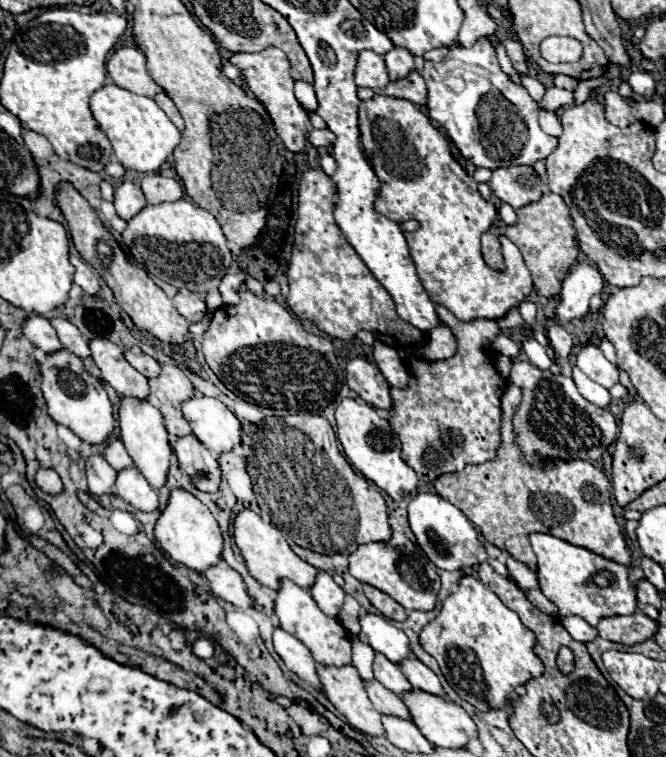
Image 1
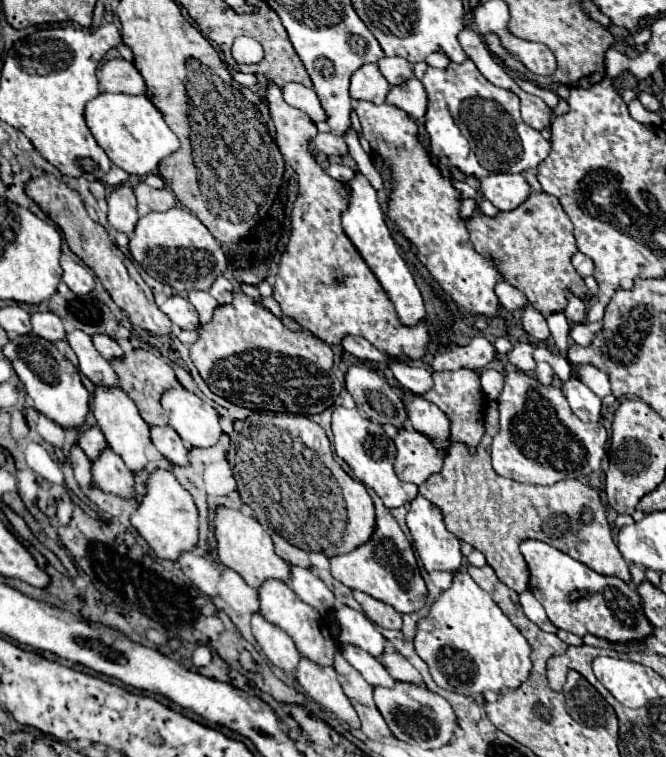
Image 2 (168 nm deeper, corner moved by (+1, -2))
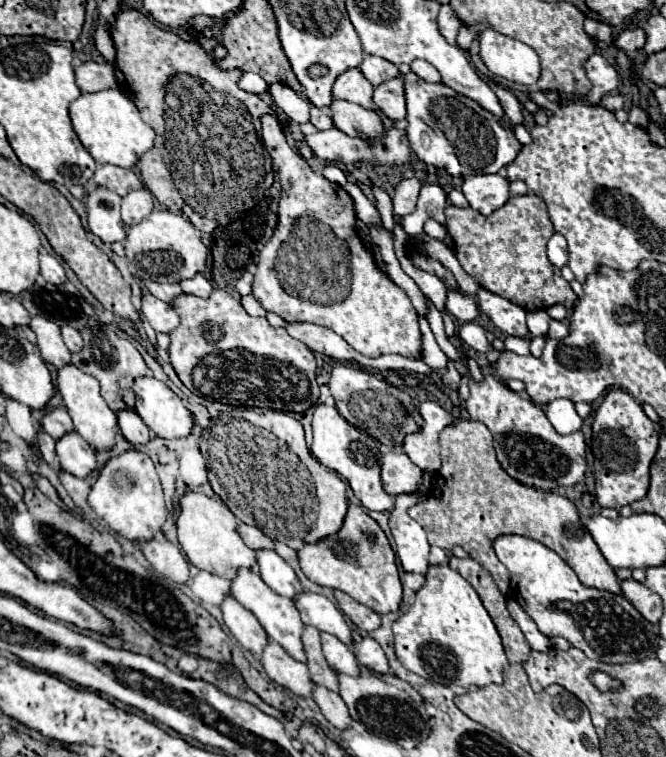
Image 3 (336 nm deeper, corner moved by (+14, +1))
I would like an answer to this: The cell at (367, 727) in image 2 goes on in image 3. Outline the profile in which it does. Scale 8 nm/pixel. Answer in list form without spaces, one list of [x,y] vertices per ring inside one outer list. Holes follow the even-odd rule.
[[[314,685],[314,695],[312,699],[316,701],[320,713],[336,727],[336,729],[346,729],[352,725],[352,717],[348,715],[348,707],[342,703],[340,695],[326,689],[326,687],[318,687]]]

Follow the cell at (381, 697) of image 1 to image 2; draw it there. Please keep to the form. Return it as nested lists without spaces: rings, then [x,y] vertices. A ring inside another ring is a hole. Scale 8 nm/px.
[[[335,654],[335,664],[333,668],[337,670],[337,676],[339,676],[339,682],[343,686],[343,692],[359,702],[359,704],[365,704],[365,706],[375,706],[375,700],[373,700],[373,686],[365,682],[365,678],[341,656],[341,654]]]

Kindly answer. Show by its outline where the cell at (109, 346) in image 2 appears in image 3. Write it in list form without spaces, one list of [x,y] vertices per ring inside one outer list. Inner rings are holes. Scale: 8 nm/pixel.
[[[62,325],[60,331],[62,331],[62,339],[64,339],[66,347],[72,353],[78,353],[82,349],[82,337],[80,337],[80,333],[74,327],[70,327],[70,325]]]

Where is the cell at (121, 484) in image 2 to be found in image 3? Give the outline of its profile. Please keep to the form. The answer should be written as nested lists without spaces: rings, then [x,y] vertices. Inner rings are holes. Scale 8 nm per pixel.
[[[70,431],[56,441],[56,457],[60,469],[76,477],[86,477],[96,469],[94,449],[76,431]]]

